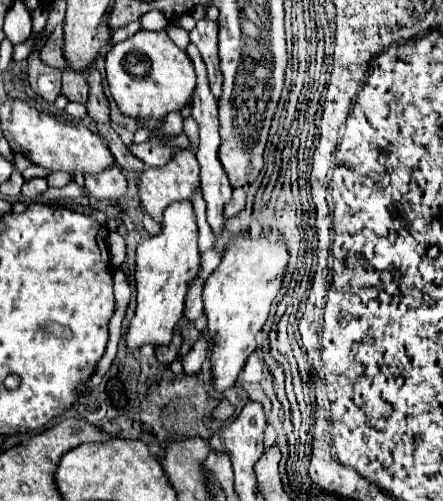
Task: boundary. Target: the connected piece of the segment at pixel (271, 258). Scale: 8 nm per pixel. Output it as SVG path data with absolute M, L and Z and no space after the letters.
M242 231L232 237L222 253L220 265L206 279L202 297L204 313L208 317L208 333L214 343L212 373L218 391L226 391L236 383L248 355L256 349L256 335L264 327L272 301L282 289L288 259L288 241L284 235L262 231L258 237L250 237L250 231Z

